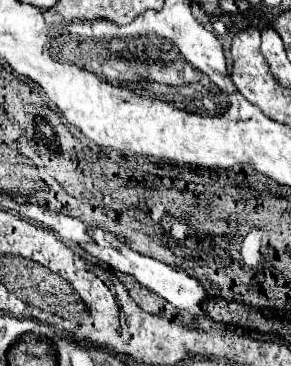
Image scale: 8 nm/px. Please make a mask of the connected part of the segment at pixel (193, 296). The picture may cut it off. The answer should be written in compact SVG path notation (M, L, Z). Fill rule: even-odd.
M87 228L87 232L89 232L89 236L93 238L93 244L81 244L81 248L83 248L85 252L89 252L91 256L95 256L99 262L107 264L107 266L113 268L113 270L131 274L141 286L145 286L145 288L149 288L151 292L159 294L161 298L165 298L165 300L167 300L169 304L173 304L175 308L185 310L185 312L191 312L191 314L201 316L201 318L207 318L207 314L201 310L201 302L207 300L207 292L201 288L201 284L199 284L195 278L191 278L191 276L183 274L181 270L175 270L175 268L171 268L171 266L167 266L167 264L163 264L163 262L159 262L159 260L147 258L147 256L143 256L143 254L137 254L137 252L131 250L125 242L121 242L117 236L105 232L105 230L101 230L101 228Z

